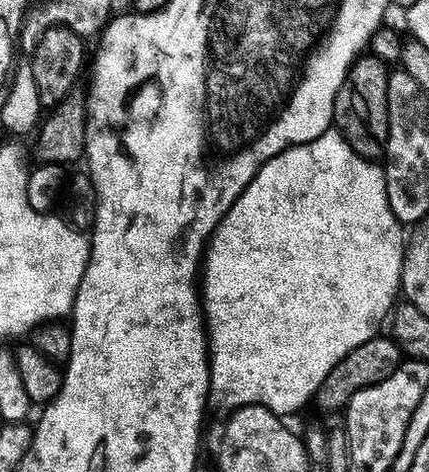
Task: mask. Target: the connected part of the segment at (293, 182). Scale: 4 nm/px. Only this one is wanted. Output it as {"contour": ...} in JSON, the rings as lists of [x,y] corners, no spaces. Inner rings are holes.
{"contour":[[[335,129],[323,131],[314,141],[286,148],[282,153],[270,157],[266,165],[258,169],[258,173],[246,185],[246,189],[234,205],[222,217],[216,227],[202,260],[202,306],[206,316],[208,329],[208,382],[207,402],[216,407],[225,407],[231,413],[237,407],[265,407],[281,417],[289,417],[300,411],[308,402],[317,398],[317,391],[322,381],[326,380],[330,371],[352,349],[365,344],[378,335],[380,322],[389,318],[400,291],[400,270],[404,264],[406,250],[405,228],[394,217],[390,209],[390,201],[386,197],[386,181],[384,168],[379,162],[364,159],[354,153],[352,146],[344,140],[343,135]]]}

